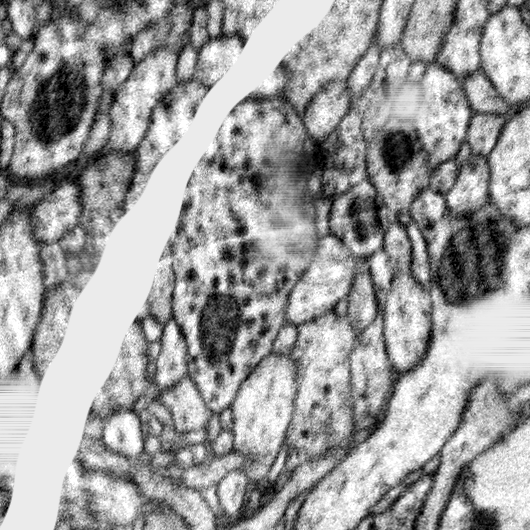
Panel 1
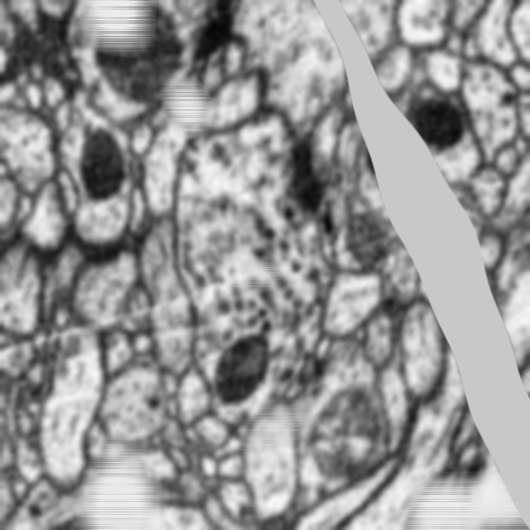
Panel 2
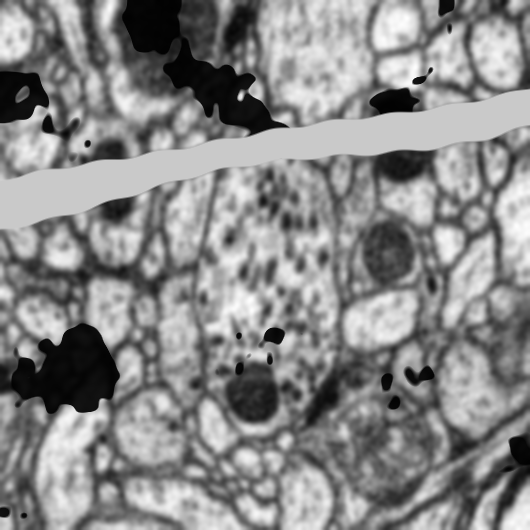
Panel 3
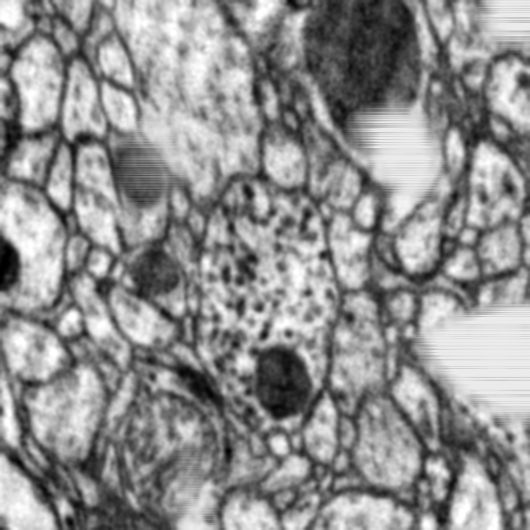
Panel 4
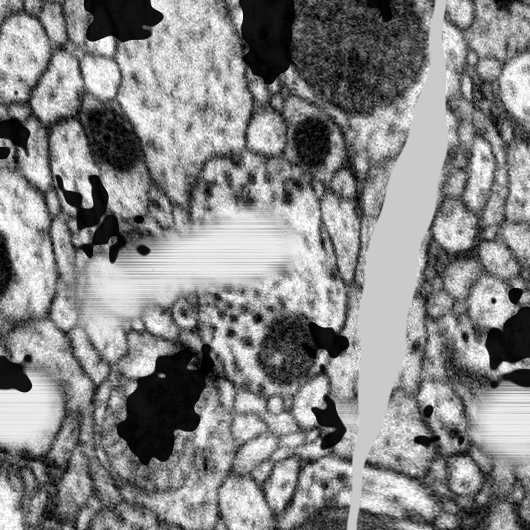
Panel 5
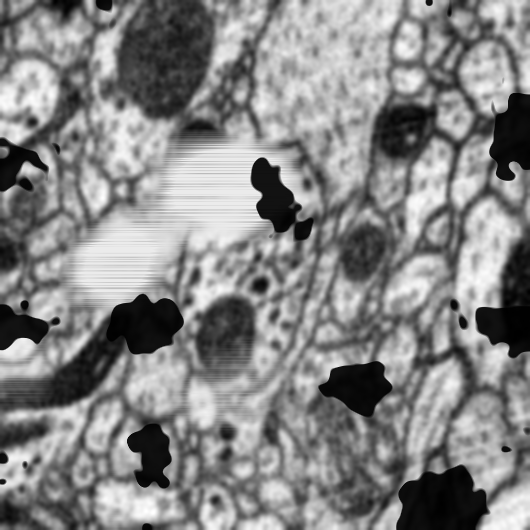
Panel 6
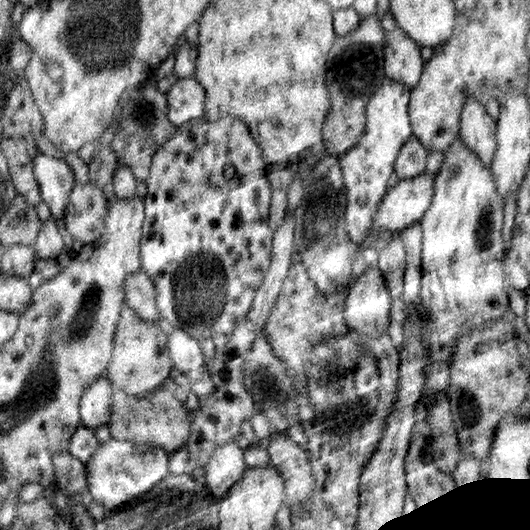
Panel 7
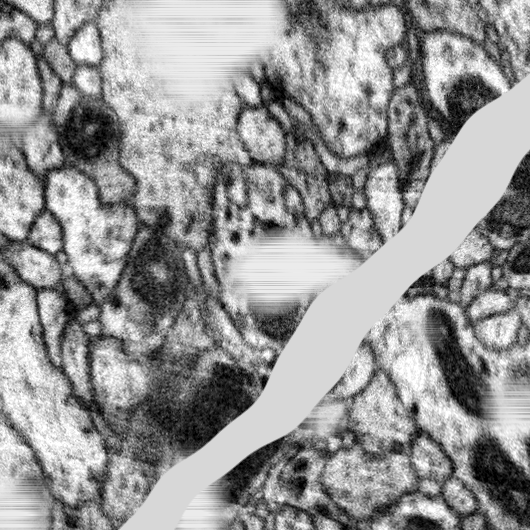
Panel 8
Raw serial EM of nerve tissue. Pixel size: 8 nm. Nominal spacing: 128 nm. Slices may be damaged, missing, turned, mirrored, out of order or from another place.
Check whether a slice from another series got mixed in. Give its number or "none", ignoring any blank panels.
none

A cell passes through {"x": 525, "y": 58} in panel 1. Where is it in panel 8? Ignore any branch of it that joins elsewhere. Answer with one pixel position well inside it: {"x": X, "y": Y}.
{"x": 10, "y": 85}

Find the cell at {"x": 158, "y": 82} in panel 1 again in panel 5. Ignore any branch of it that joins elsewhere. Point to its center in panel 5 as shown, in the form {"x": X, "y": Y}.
{"x": 339, "y": 219}

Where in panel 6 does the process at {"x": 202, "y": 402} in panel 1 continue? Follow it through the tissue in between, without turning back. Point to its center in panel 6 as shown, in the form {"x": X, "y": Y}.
{"x": 276, "y": 494}

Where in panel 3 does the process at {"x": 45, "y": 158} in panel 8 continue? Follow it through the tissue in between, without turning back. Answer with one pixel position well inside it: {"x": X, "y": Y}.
{"x": 449, "y": 64}

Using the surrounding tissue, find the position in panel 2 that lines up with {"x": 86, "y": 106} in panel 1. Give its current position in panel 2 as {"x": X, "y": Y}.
{"x": 128, "y": 152}

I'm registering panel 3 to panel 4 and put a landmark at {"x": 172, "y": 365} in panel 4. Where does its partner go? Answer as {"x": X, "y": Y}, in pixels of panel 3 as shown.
{"x": 364, "y": 364}

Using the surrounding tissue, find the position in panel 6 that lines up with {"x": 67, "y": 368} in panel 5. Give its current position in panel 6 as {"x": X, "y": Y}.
{"x": 442, "y": 381}

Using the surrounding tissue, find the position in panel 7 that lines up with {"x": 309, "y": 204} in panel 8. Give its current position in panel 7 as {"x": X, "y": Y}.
{"x": 145, "y": 176}

